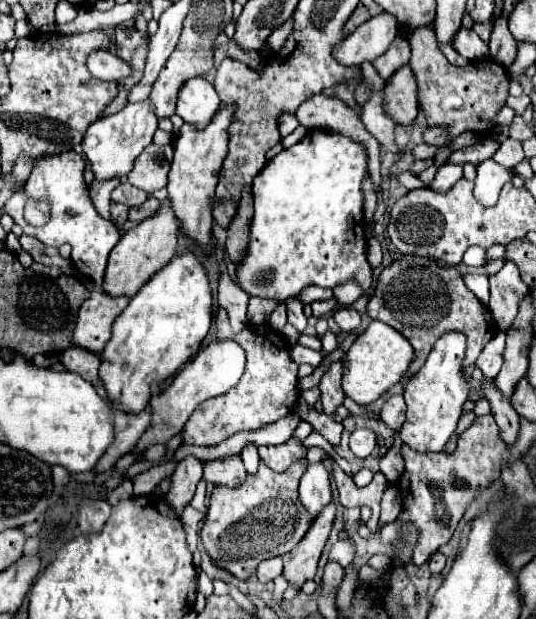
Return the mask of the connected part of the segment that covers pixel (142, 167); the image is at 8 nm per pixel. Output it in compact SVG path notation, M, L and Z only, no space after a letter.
M148 145L144 153L136 159L132 173L128 173L128 183L146 191L154 193L166 187L166 177L172 163L172 145Z

